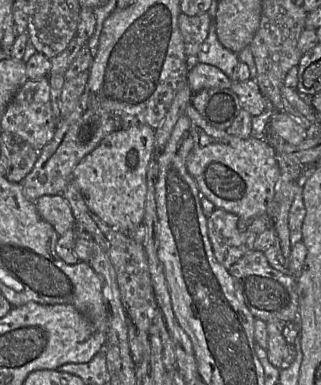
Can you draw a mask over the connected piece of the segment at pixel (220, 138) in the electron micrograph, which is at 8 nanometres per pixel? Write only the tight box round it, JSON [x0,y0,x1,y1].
[185,103,280,218]

